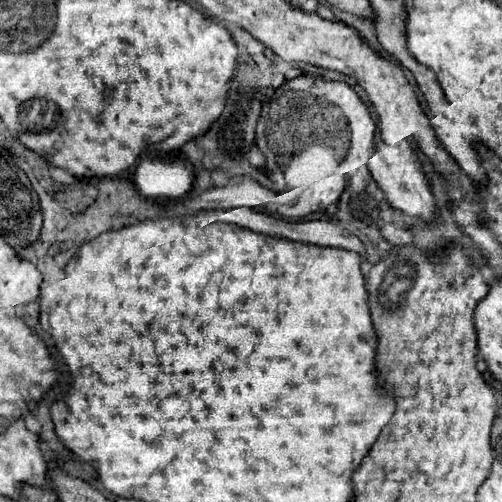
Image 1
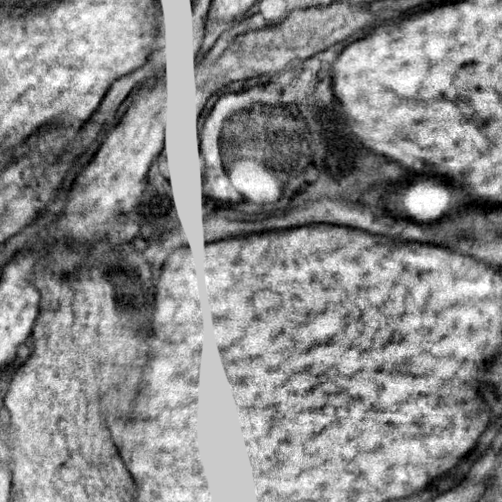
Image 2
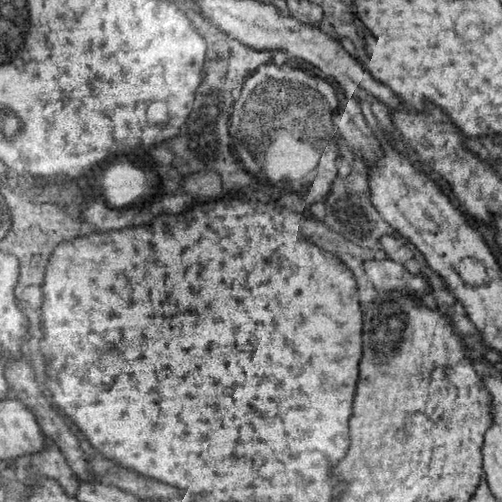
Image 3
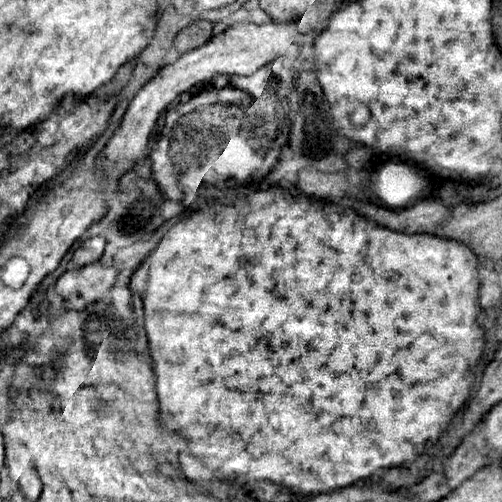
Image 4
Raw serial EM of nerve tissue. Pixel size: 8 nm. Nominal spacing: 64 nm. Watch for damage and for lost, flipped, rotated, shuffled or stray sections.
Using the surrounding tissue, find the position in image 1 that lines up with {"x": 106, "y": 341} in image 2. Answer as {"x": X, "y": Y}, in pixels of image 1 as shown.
{"x": 405, "y": 348}

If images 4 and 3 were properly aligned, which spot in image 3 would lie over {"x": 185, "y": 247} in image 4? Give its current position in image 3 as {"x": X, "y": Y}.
{"x": 319, "y": 273}

